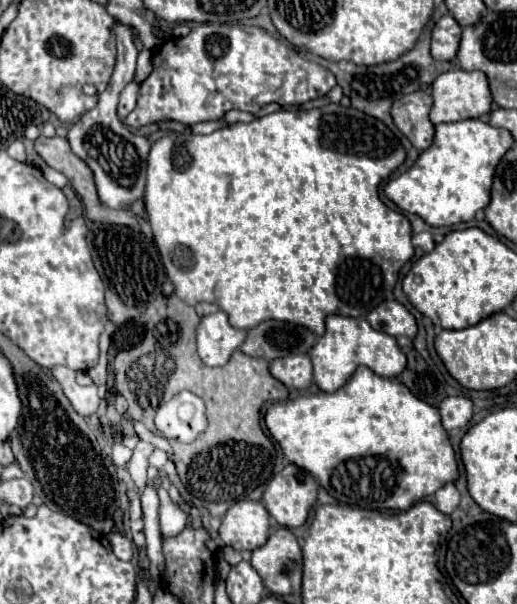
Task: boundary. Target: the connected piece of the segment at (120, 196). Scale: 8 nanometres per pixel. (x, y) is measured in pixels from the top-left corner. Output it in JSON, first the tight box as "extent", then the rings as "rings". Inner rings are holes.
{"extent":[69,23,149,207],"rings":[[[117,23],[117,63],[115,71],[111,75],[111,81],[107,89],[99,95],[99,103],[95,109],[81,115],[71,127],[69,127],[69,143],[77,157],[87,161],[91,171],[95,173],[95,183],[99,191],[99,199],[109,207],[129,207],[135,199],[139,199],[145,191],[145,171],[147,171],[147,155],[149,155],[149,141],[143,135],[131,133],[117,117],[117,103],[119,93],[123,87],[133,79],[135,75],[135,63],[137,63],[137,49],[131,37],[131,29]],[[105,139],[105,145],[103,145]],[[121,139],[121,145],[115,145]]]}

